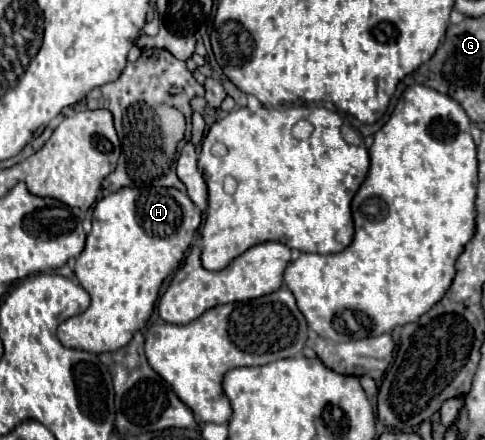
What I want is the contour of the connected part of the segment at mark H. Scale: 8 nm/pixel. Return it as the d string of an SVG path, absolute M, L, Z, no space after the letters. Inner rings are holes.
M120 188L118 192L112 192L98 201L94 206L92 230L86 236L86 246L78 256L74 268L80 286L88 294L92 294L92 304L86 312L72 316L58 326L58 340L66 348L86 350L94 354L112 352L126 346L130 342L130 336L134 336L136 330L142 330L146 326L158 300L158 292L164 278L174 268L178 268L184 252L188 250L194 238L194 232L200 226L200 220L202 216L198 208L194 208L186 192L176 188Z

